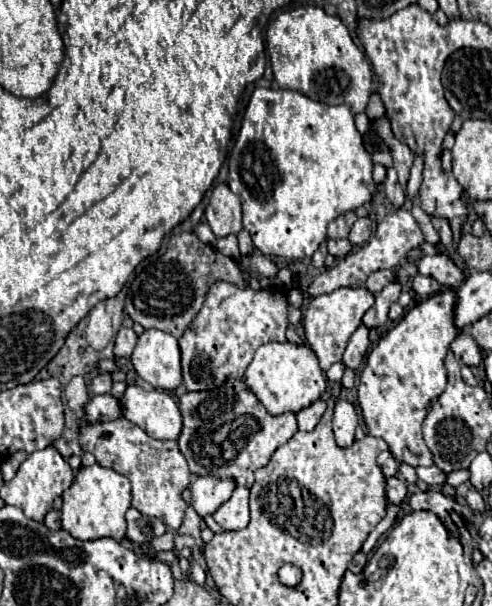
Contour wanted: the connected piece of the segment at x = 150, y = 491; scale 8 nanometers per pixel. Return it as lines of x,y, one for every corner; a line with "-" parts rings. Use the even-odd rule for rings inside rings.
117,418
111,422
87,424
79,428
79,442
85,452
91,452
97,462
111,468
131,480
133,486
133,506
147,516
155,516
167,524
167,528
177,530
185,518
187,504
181,498
181,490
189,486
191,472
187,460
179,452
175,440
151,440
141,428
135,428
129,420

